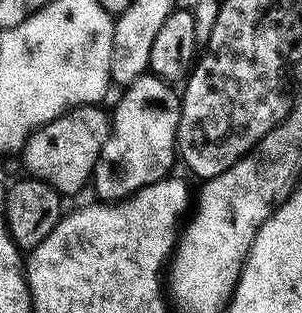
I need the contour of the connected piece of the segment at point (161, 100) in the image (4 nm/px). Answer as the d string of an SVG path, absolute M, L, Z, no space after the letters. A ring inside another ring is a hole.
M144 75L122 90L123 98L116 103L115 113L113 109L111 134L95 164L93 189L95 185L100 202L122 201L172 172L171 164L177 161L181 97L171 89L160 77Z

